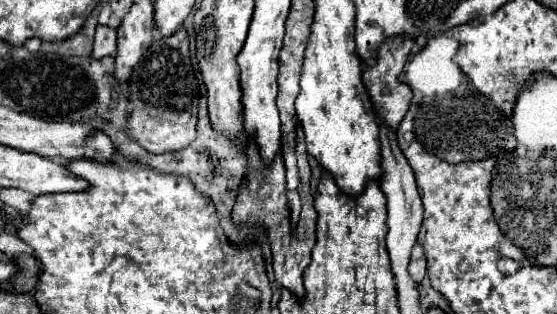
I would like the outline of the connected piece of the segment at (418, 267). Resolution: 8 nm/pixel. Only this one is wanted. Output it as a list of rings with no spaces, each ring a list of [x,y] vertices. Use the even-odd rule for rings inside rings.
[[[416,244],[412,248],[412,256],[410,256],[410,264],[408,264],[408,274],[412,276],[414,282],[422,282],[424,274],[426,274],[426,258],[424,258],[424,250],[420,244]]]

